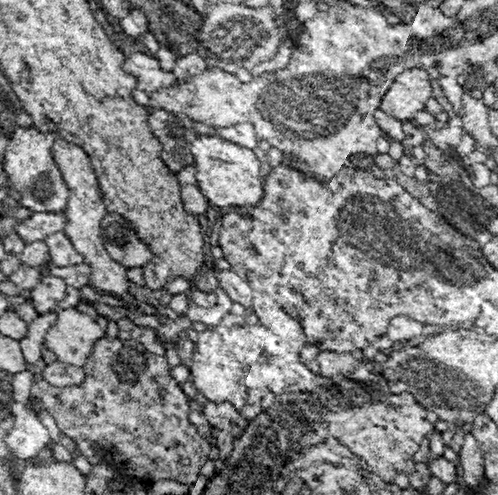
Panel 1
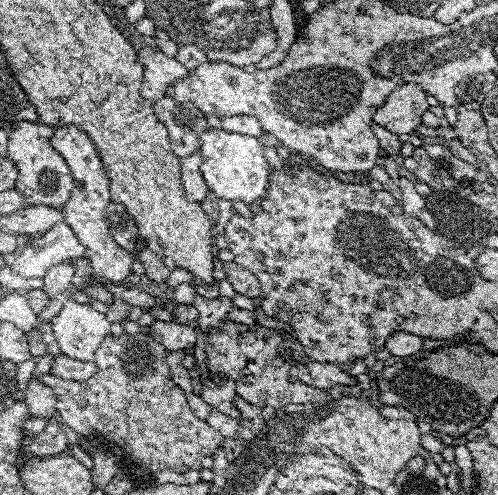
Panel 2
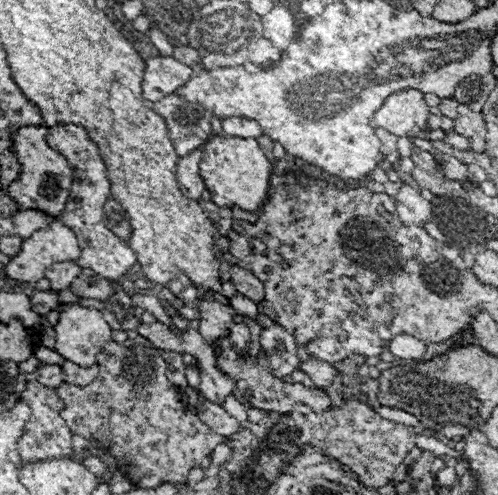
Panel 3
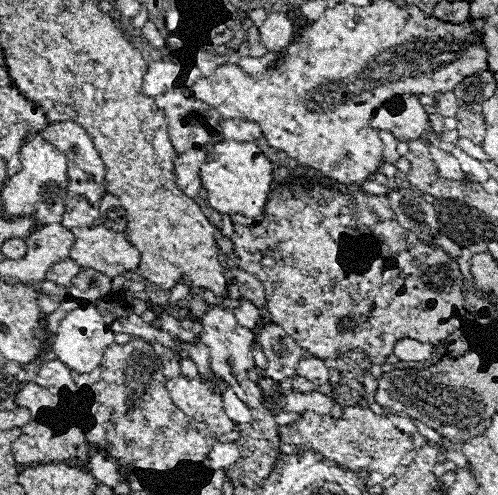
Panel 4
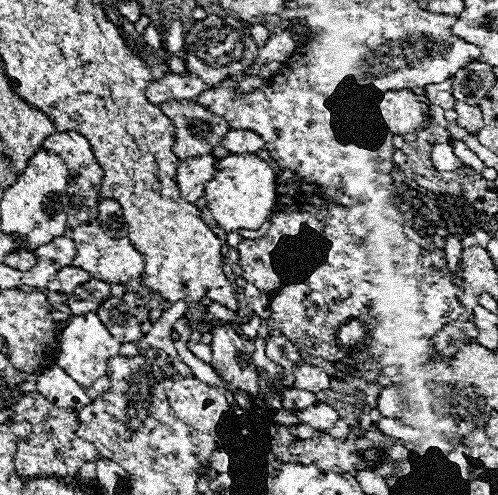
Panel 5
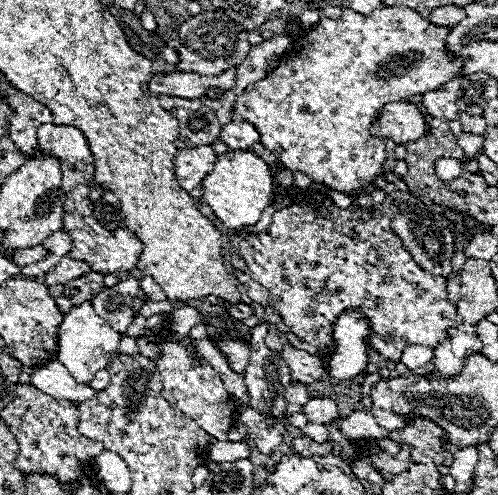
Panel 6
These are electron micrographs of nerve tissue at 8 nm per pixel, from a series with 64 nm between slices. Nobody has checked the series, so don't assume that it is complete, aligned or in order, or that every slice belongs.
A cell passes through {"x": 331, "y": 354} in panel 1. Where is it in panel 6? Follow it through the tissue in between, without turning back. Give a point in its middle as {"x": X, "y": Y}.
{"x": 307, "y": 368}

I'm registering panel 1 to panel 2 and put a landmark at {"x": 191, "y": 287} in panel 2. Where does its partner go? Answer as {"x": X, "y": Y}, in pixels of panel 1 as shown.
{"x": 186, "y": 298}

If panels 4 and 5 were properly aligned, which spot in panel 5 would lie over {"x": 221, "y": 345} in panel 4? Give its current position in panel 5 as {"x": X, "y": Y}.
{"x": 224, "y": 354}

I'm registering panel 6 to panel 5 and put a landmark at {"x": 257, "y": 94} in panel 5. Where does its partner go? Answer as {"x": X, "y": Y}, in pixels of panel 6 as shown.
{"x": 254, "y": 85}

